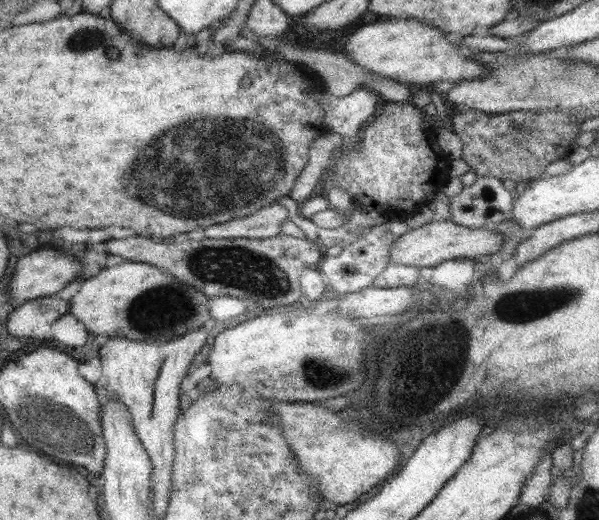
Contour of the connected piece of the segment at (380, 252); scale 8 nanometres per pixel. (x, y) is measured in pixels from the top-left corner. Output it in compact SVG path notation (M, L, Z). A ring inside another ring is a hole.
M404 219L388 220L377 226L374 225L369 232L361 234L355 241L344 246L336 257L324 257L322 261L318 261L316 264L318 271L328 279L328 283L338 293L352 293L352 291L368 287L372 285L376 275L388 265L390 244L406 230L408 230L408 225Z

